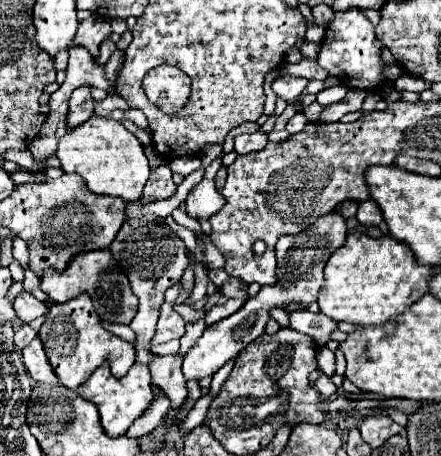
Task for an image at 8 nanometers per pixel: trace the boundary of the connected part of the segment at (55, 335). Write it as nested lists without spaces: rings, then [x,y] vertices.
[[[82,293],[64,303],[52,303],[48,307],[46,321],[40,327],[38,335],[58,379],[62,381],[62,385],[70,389],[76,389],[80,383],[84,383],[88,373],[92,373],[104,361],[110,361],[110,369],[114,377],[122,377],[124,373],[128,373],[128,369],[136,361],[134,345],[102,327],[102,321],[94,311],[94,305],[88,293]]]

